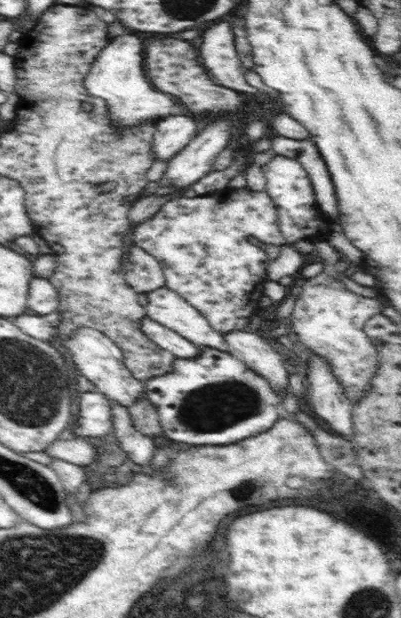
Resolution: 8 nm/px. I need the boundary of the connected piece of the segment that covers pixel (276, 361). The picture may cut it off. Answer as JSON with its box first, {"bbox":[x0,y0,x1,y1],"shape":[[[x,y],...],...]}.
{"bbox":[224,330,289,395],"shape":[[[233,330],[224,335],[230,354],[246,363],[254,374],[268,380],[274,391],[283,395],[289,374],[284,369],[286,358],[272,344],[263,340],[258,332]]]}

